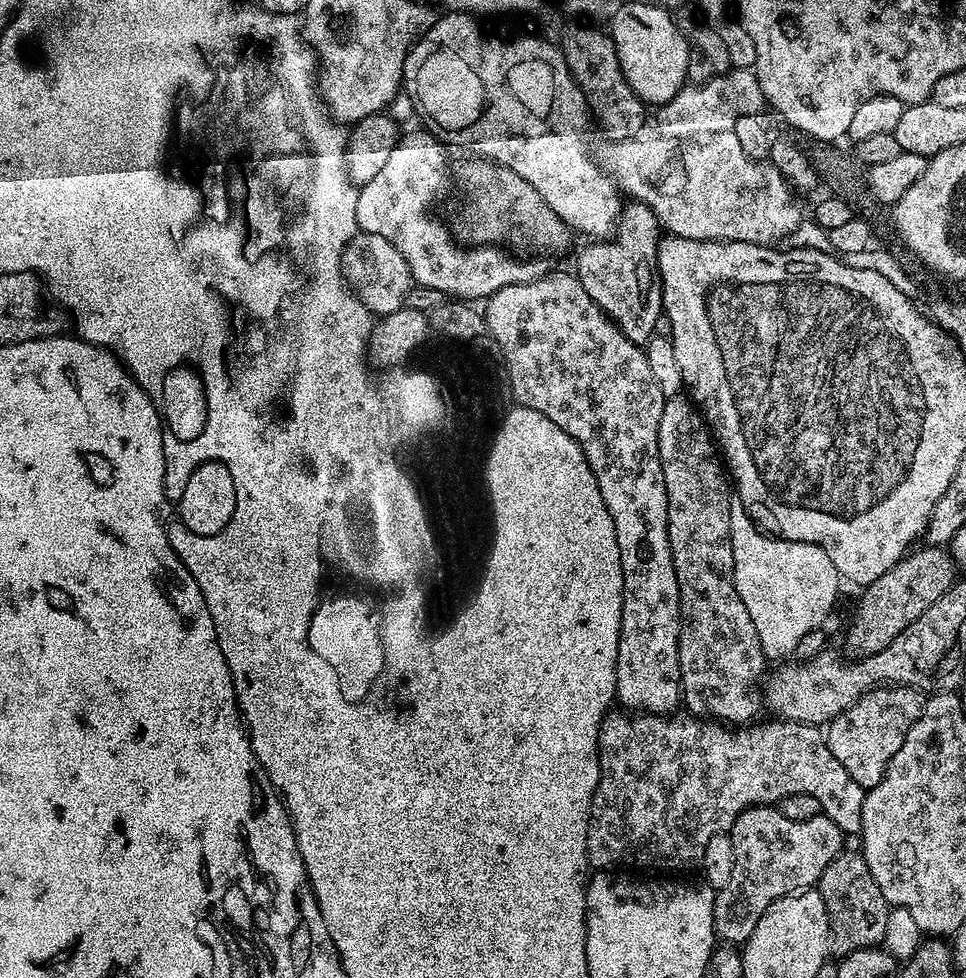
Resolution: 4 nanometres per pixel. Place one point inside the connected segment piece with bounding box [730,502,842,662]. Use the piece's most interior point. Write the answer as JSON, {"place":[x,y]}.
{"place":[790,587]}

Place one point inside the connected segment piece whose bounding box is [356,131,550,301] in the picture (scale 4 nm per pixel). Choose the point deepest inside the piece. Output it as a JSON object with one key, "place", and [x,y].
{"place":[396,204]}

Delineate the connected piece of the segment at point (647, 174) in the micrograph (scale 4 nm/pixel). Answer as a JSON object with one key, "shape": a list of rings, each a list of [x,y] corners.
{"shape":[[[735,131],[711,133],[710,138],[705,139],[708,140],[705,144],[696,144],[686,149],[681,156],[676,156],[672,149],[675,147],[669,146],[663,139],[644,139],[605,139],[600,152],[598,148],[598,163],[625,197],[654,210],[665,233],[682,240],[733,240],[772,246],[780,242],[776,240],[799,226],[800,204],[796,201],[798,196],[792,185],[782,178],[782,174],[778,174],[771,162],[750,159],[746,150],[742,150]]]}

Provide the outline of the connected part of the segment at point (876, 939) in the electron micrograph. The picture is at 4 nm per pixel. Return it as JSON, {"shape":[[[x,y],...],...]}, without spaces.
{"shape":[[[855,851],[839,852],[834,862],[830,862],[826,870],[822,870],[822,878],[818,885],[822,902],[826,902],[828,911],[832,935],[830,944],[835,951],[837,948],[837,953],[840,954],[877,947],[886,934],[886,918],[890,911],[882,890],[878,890],[874,882],[874,874],[870,874],[870,866],[866,866],[863,851]]]}

